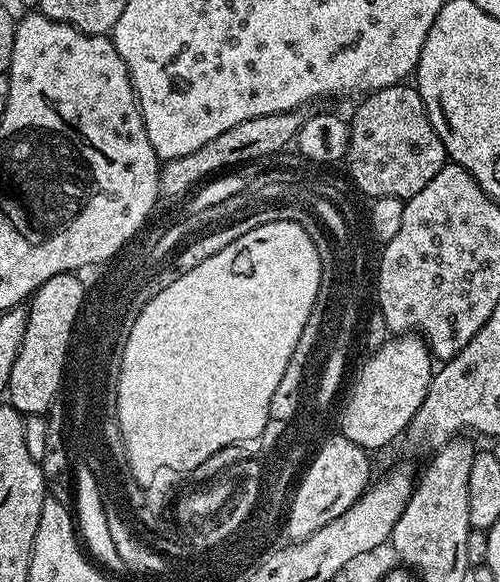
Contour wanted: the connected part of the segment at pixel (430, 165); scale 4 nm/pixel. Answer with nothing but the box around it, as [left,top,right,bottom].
[344,83,448,199]

